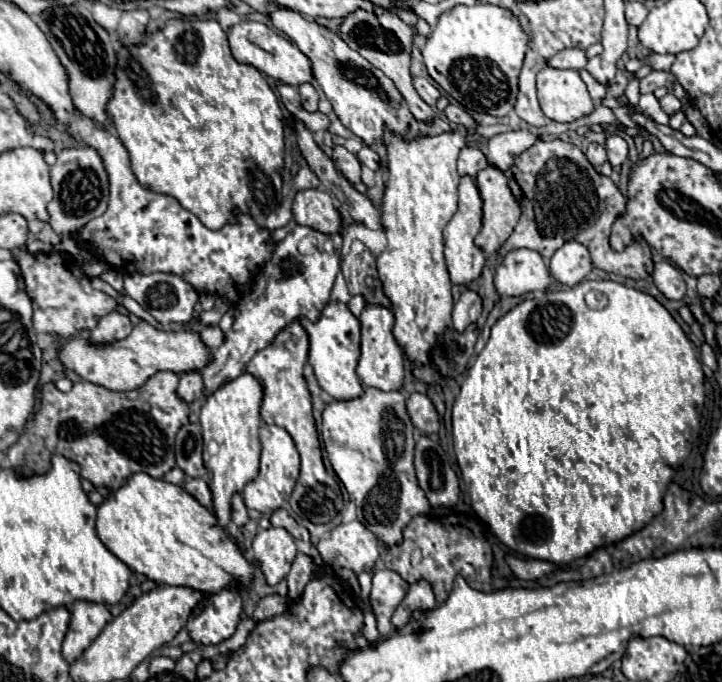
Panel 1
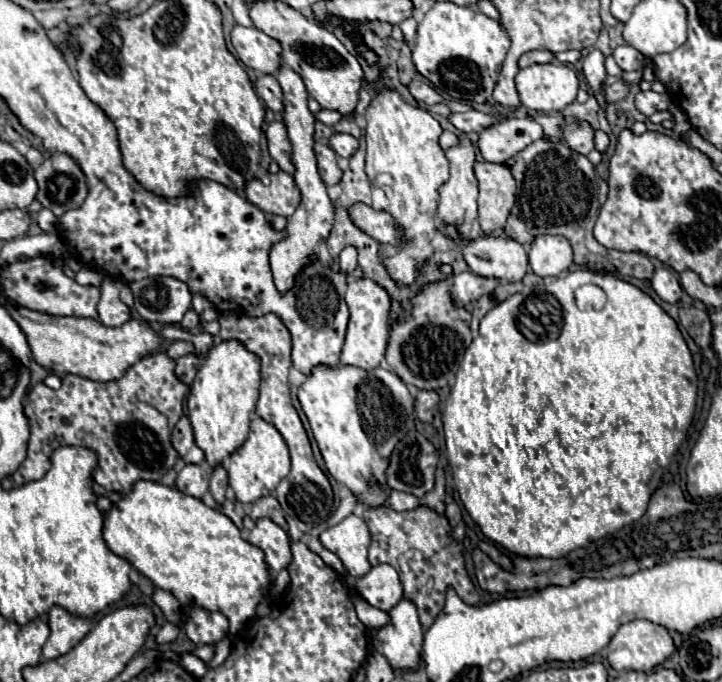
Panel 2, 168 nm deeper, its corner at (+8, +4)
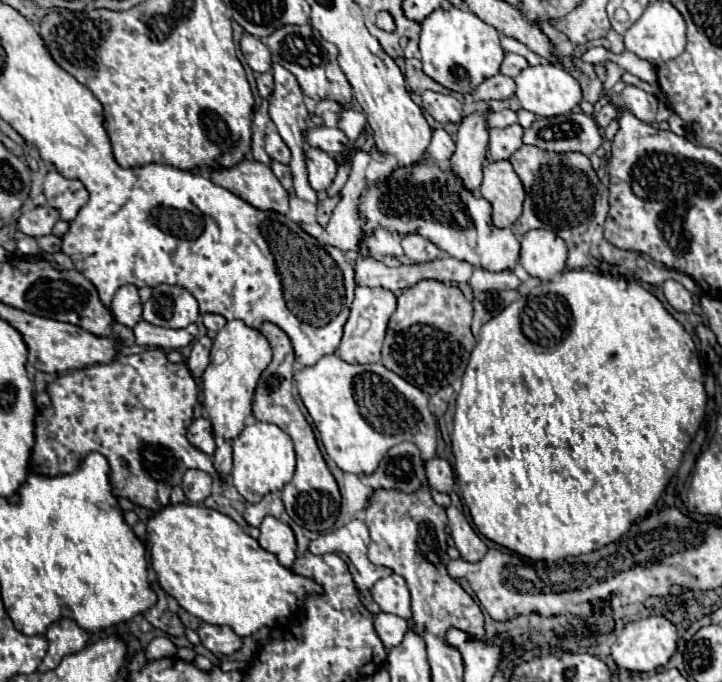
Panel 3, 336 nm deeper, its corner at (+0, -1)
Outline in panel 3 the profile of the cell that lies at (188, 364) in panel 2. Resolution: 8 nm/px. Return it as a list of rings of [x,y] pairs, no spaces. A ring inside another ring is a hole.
[[[201,336],[193,342],[191,354],[189,354],[189,370],[195,376],[201,376],[203,370],[207,368],[209,362],[209,350],[211,350],[211,338],[209,336]]]

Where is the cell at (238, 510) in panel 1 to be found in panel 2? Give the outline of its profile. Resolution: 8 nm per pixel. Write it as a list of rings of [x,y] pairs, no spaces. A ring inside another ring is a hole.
[[[219,465],[213,469],[211,473],[211,485],[209,485],[209,491],[213,495],[213,499],[217,501],[217,505],[223,505],[225,503],[225,491],[227,491],[227,471],[225,471],[225,465]]]

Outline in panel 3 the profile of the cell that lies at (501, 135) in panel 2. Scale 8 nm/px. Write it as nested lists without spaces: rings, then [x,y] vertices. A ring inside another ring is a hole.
[[[511,124],[507,128],[493,128],[491,138],[489,138],[489,152],[493,160],[507,160],[519,146],[523,136],[521,124]]]

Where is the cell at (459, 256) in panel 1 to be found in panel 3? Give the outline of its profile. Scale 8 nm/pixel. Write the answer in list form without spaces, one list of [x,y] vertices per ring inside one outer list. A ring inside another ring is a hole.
[[[479,110],[465,116],[459,122],[457,130],[457,150],[451,158],[451,170],[463,180],[463,184],[477,192],[483,178],[483,162],[489,144],[489,126],[487,126],[487,112]]]

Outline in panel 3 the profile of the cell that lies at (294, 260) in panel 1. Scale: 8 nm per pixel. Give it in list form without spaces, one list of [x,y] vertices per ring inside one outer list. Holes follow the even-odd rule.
[[[273,64],[271,72],[273,72],[275,86],[273,86],[273,92],[269,96],[269,116],[275,122],[283,142],[289,146],[289,150],[293,154],[291,164],[289,164],[291,174],[293,174],[293,188],[295,188],[299,198],[317,204],[317,192],[311,190],[311,186],[307,182],[307,170],[305,170],[305,162],[303,162],[303,130],[307,128],[307,116],[309,116],[309,112],[307,112],[307,108],[303,104],[303,92],[299,90],[299,84],[295,82],[295,76],[289,70],[283,70],[283,66]]]

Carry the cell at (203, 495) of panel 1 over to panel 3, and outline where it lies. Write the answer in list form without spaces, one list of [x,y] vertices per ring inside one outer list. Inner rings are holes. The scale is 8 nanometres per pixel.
[[[187,470],[183,474],[181,488],[191,502],[201,504],[211,494],[211,486],[213,486],[213,478],[203,470]]]

